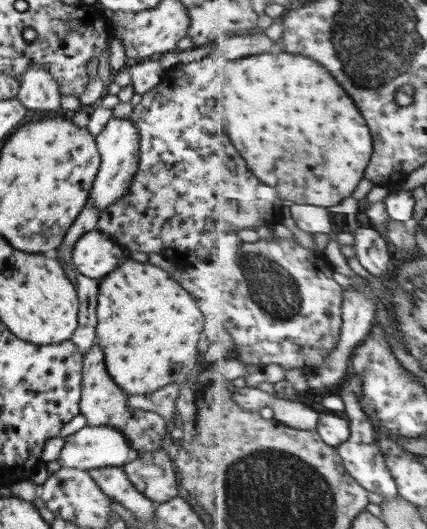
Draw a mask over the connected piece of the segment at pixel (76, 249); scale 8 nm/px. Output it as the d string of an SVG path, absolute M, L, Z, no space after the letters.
M97 229L83 233L73 244L71 263L73 267L91 279L105 277L113 271L126 250L115 243L110 237L103 235Z

